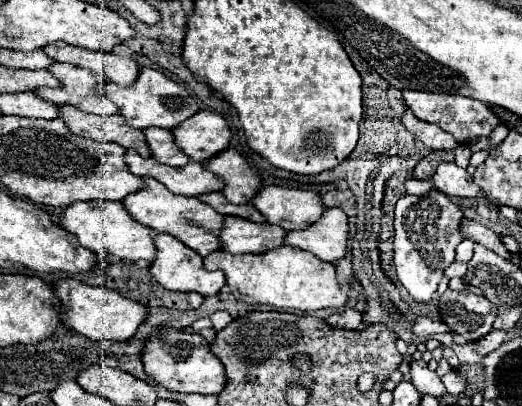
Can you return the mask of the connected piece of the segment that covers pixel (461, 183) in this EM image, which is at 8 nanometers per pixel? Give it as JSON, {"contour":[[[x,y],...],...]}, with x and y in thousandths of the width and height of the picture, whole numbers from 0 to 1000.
{"contour":[[[845,399],[822,448],[830,453],[833,468],[856,483],[875,483],[875,488],[921,483],[921,463],[906,448],[902,429],[891,414],[879,414],[872,399]]]}

